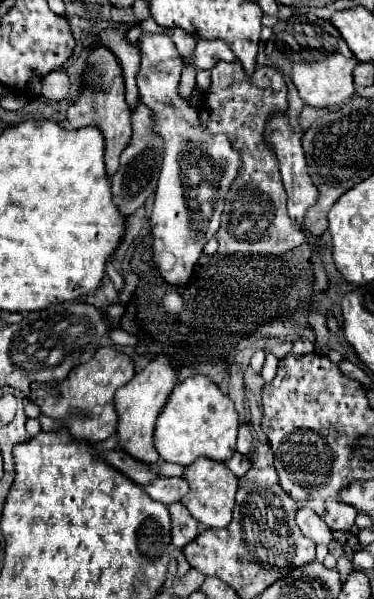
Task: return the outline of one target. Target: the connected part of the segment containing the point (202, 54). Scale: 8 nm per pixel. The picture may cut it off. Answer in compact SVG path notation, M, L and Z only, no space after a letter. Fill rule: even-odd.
M197 40L197 48L193 54L193 64L197 70L205 68L211 70L215 66L215 62L225 60L225 62L235 62L235 54L231 50L229 44L225 44L225 40Z

